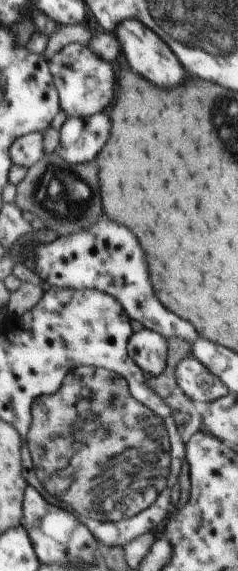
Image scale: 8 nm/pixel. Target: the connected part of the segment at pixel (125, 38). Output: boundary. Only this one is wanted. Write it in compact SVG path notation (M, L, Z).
M127 19L121 21L114 31L114 34L121 45L121 51L126 55L128 65L140 73L142 77L146 77L148 81L152 81L158 87L176 87L182 83L184 79L183 65L180 60L174 57L171 49L168 49L165 41L150 28L147 28L140 20Z

